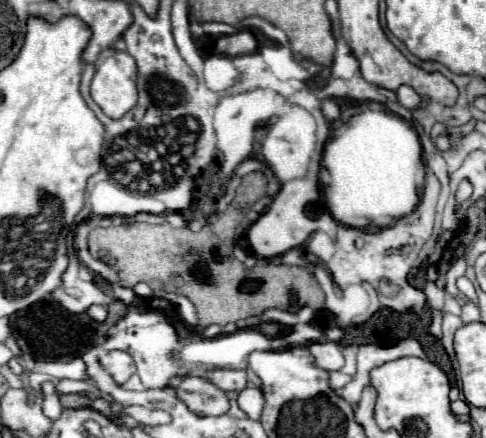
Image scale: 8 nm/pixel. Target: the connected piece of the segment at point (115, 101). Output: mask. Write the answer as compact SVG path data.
M126 51L106 57L90 85L92 99L110 119L120 119L136 105L136 61Z

